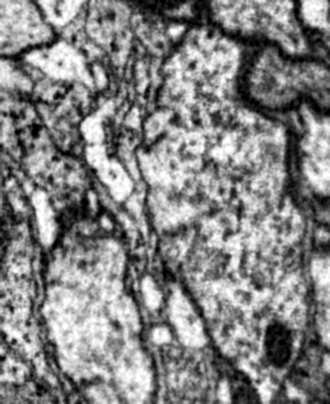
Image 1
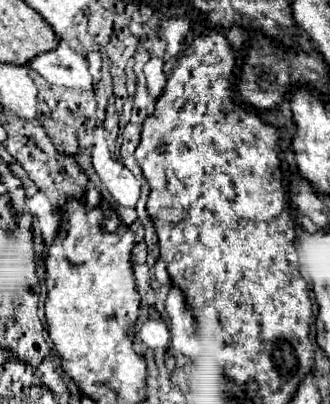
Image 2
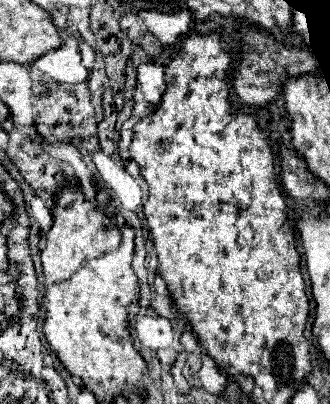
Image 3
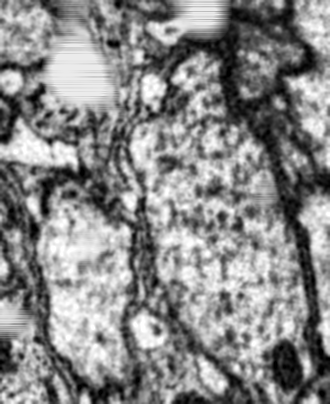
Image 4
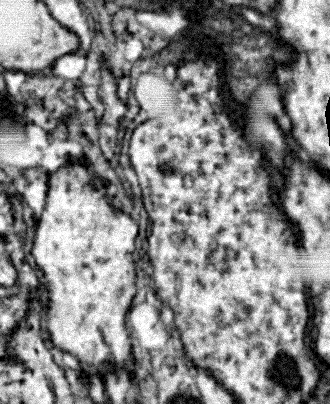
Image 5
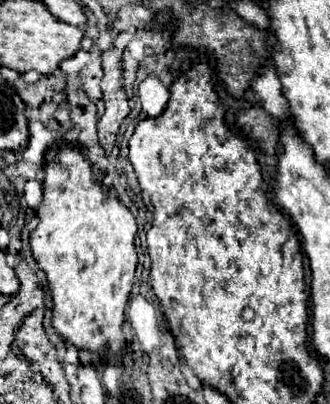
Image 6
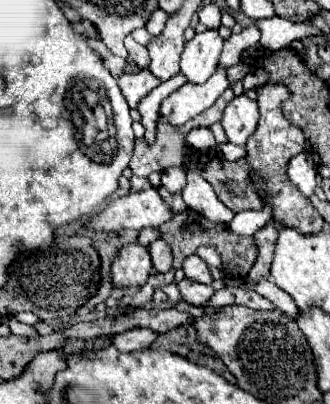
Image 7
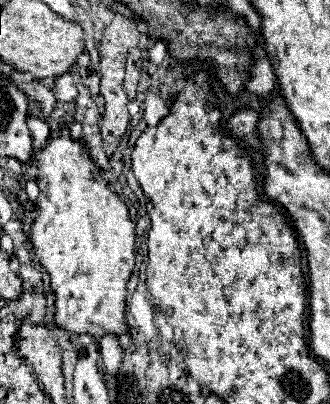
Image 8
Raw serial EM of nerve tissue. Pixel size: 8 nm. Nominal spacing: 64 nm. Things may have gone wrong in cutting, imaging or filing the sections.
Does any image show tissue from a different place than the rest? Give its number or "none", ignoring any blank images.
7

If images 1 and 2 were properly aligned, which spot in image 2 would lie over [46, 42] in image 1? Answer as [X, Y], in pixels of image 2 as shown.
[45, 46]

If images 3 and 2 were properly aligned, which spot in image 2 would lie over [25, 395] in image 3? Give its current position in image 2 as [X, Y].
[32, 398]

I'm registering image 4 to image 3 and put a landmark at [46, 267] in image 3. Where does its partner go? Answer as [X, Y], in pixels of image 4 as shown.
[44, 268]

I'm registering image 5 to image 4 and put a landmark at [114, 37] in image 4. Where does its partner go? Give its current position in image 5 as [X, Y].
[108, 29]

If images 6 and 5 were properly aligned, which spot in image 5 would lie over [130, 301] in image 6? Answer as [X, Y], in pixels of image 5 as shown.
[131, 301]

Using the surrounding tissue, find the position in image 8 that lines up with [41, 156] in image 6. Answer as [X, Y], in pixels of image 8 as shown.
[42, 157]

